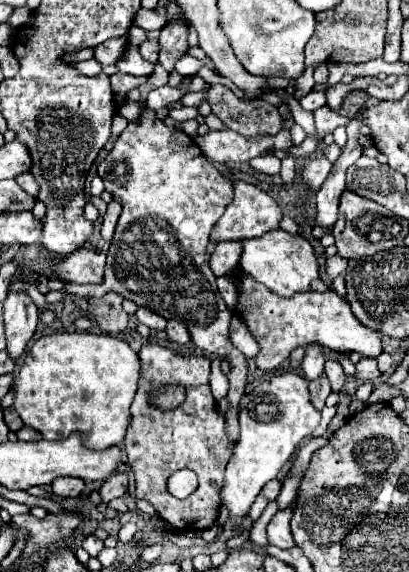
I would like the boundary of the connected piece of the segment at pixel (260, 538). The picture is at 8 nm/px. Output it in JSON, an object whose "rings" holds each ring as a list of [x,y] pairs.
{"rings":[[[275,500],[268,504],[260,518],[256,520],[256,524],[252,526],[252,530],[250,530],[250,540],[252,540],[256,546],[262,546],[262,548],[264,548],[264,546],[268,544],[266,528],[277,511],[278,503]]]}

